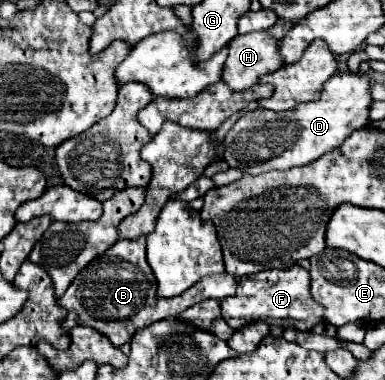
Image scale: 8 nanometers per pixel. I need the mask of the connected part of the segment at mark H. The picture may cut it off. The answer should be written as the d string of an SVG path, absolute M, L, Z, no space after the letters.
M262 33L236 35L228 43L228 59L222 69L222 83L232 91L244 91L252 87L262 75L276 71L282 63L276 55L278 39Z

